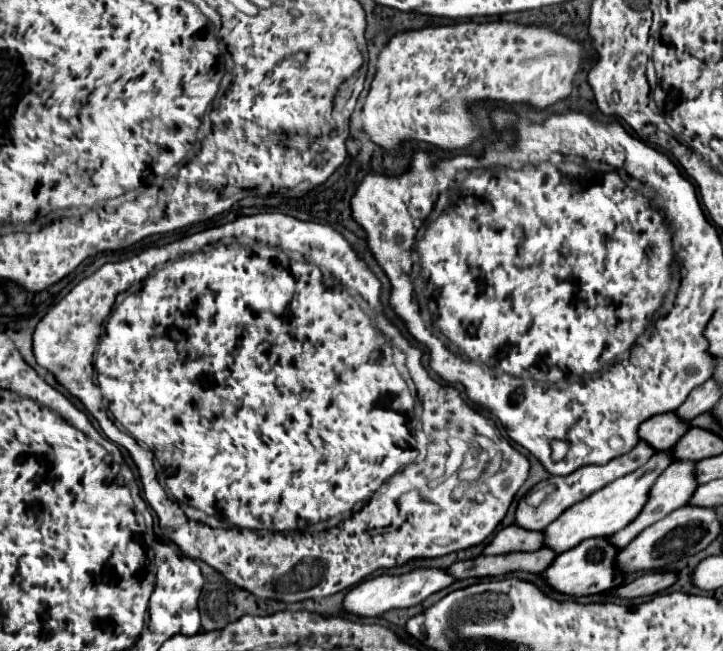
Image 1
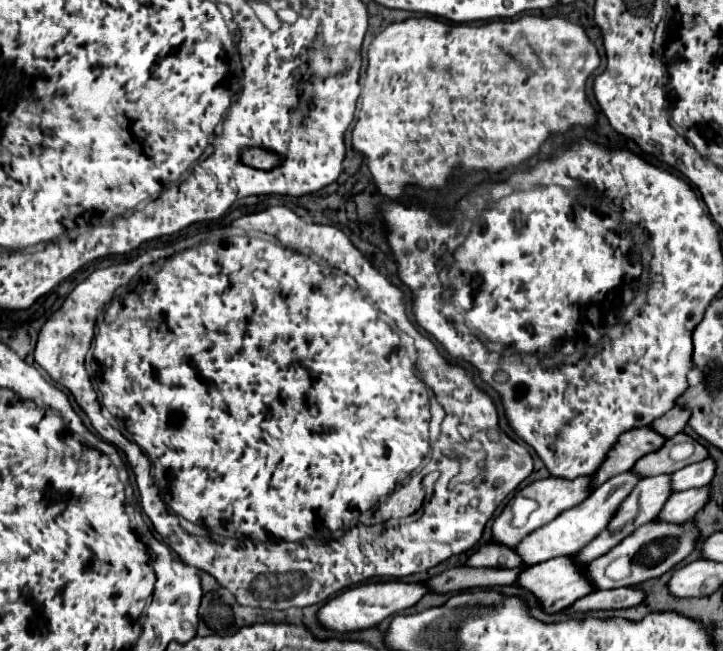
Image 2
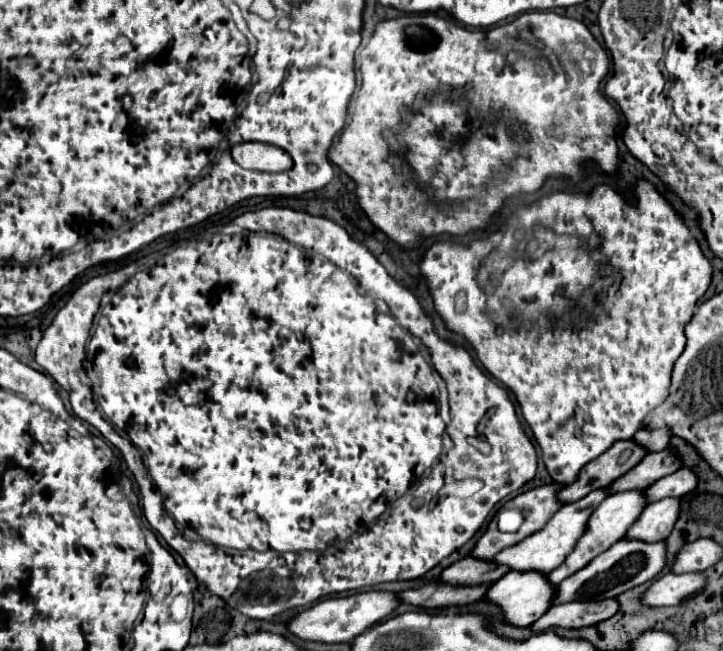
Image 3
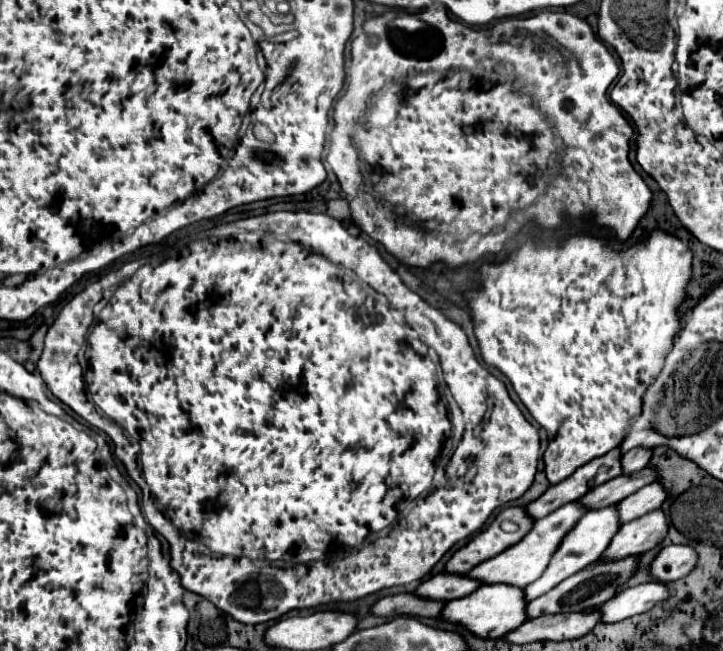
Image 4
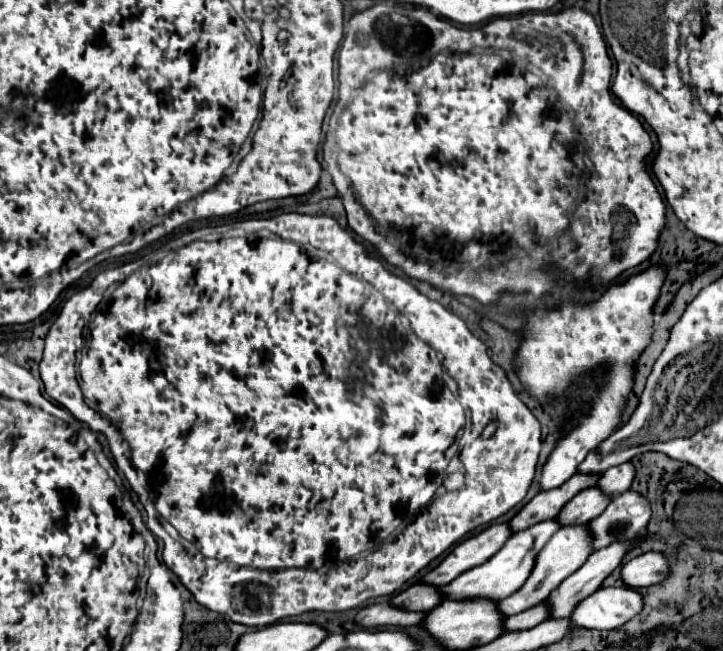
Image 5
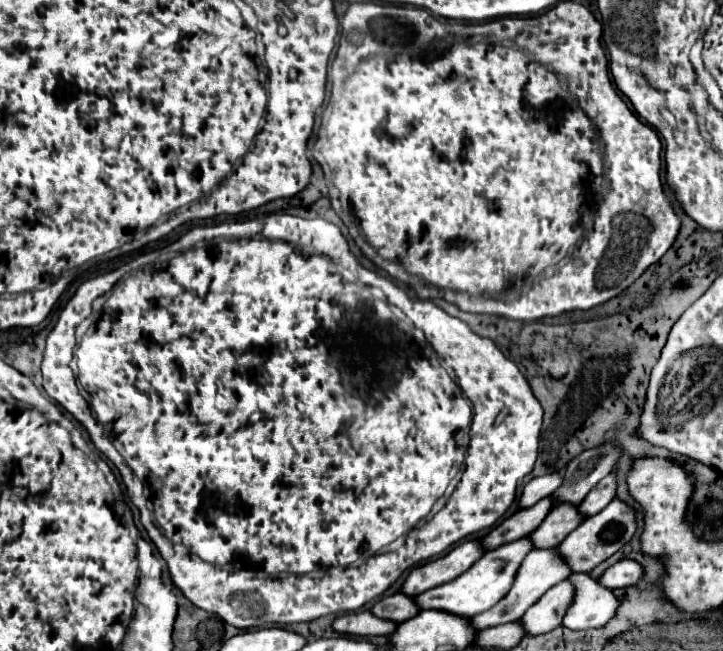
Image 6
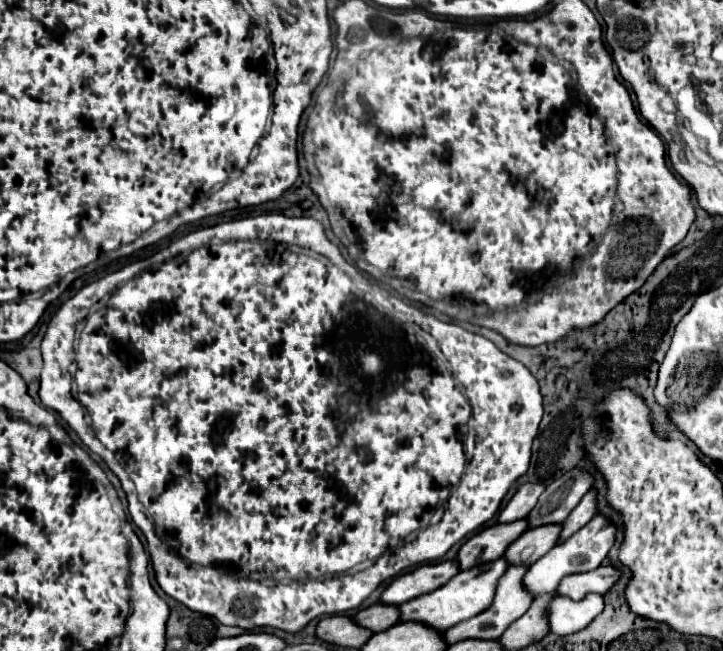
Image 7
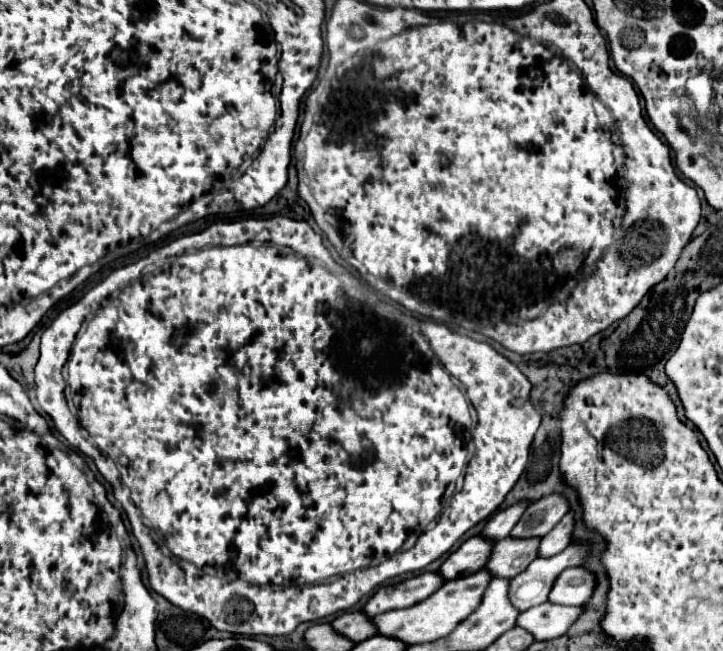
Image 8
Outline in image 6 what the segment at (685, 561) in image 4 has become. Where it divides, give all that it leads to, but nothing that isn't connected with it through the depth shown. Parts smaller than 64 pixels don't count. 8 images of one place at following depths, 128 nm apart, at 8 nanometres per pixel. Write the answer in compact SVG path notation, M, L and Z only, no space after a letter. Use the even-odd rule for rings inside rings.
M624 558L610 566L602 576L602 586L616 590L616 588L628 588L632 584L638 584L644 578L644 568L630 558Z

